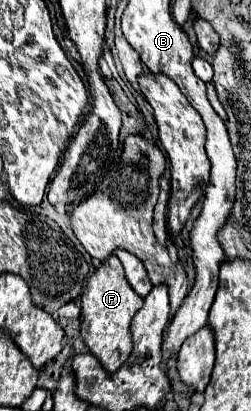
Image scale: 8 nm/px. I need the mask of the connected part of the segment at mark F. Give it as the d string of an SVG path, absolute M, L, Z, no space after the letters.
M114 254L108 256L102 262L102 266L90 276L80 296L80 302L82 302L80 328L86 346L108 372L116 372L132 352L130 320L142 308L142 298L130 288L128 280L124 278L124 268L120 266L120 260Z

